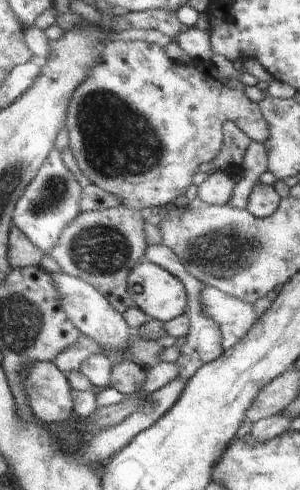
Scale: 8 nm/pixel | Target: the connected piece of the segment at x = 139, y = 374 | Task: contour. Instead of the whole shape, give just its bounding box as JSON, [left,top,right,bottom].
[109,360,147,396]

